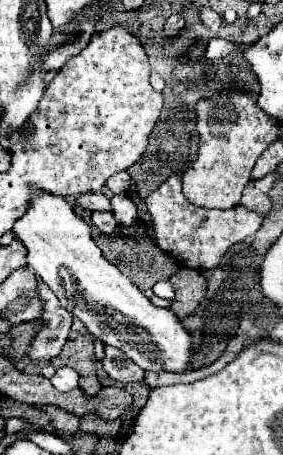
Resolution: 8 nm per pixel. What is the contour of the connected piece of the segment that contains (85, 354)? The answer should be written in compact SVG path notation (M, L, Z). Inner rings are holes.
M86 335L72 339L64 345L62 353L50 361L54 367L72 367L80 375L80 389L94 397L100 393L100 381L96 377L96 357L94 357L94 343Z

